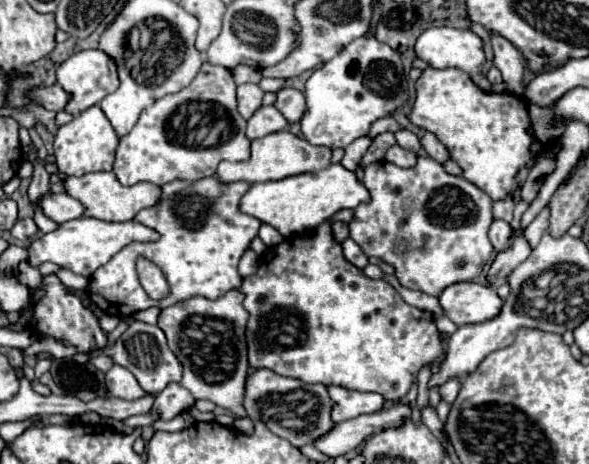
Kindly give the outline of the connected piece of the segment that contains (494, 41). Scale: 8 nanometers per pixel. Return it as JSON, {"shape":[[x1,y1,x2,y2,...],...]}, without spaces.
{"shape":[[490,32,490,44,494,48,494,64,500,68,502,78,508,82,508,92,522,96,522,56,514,44,510,44,506,38,498,36,498,32]]}

